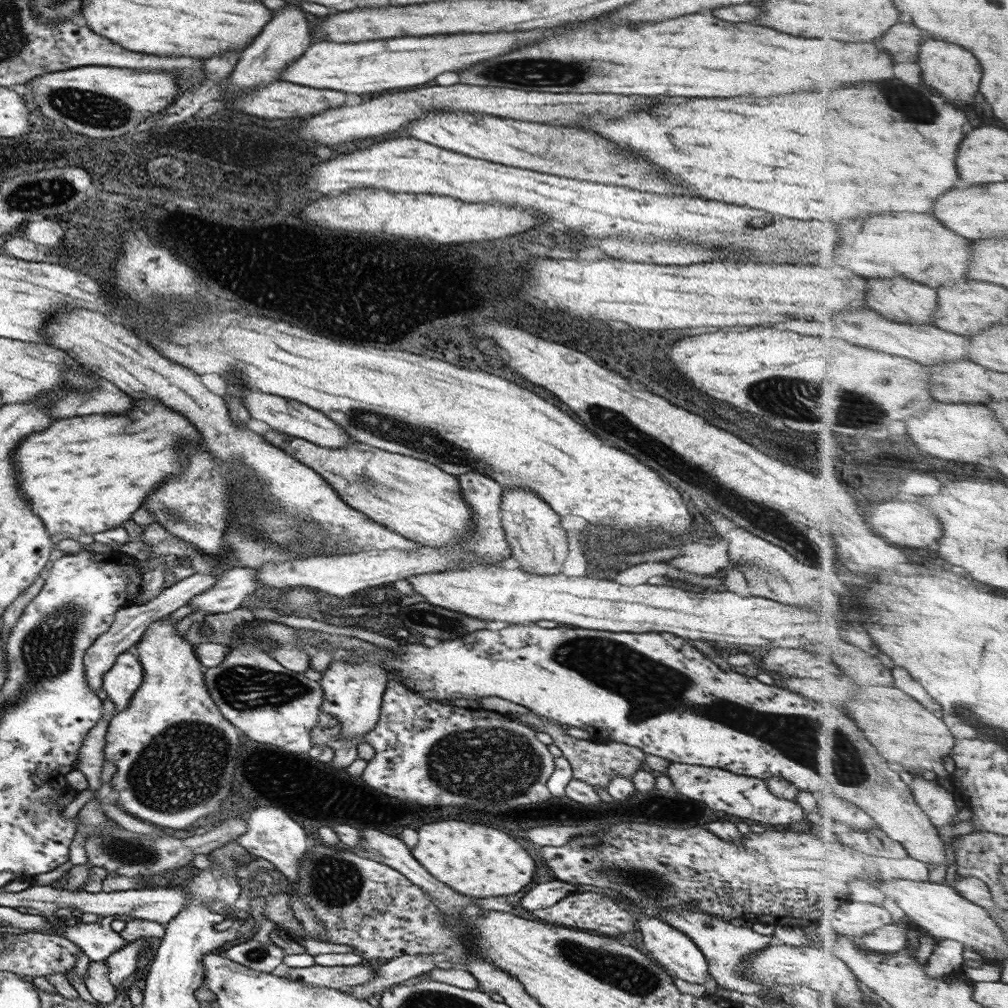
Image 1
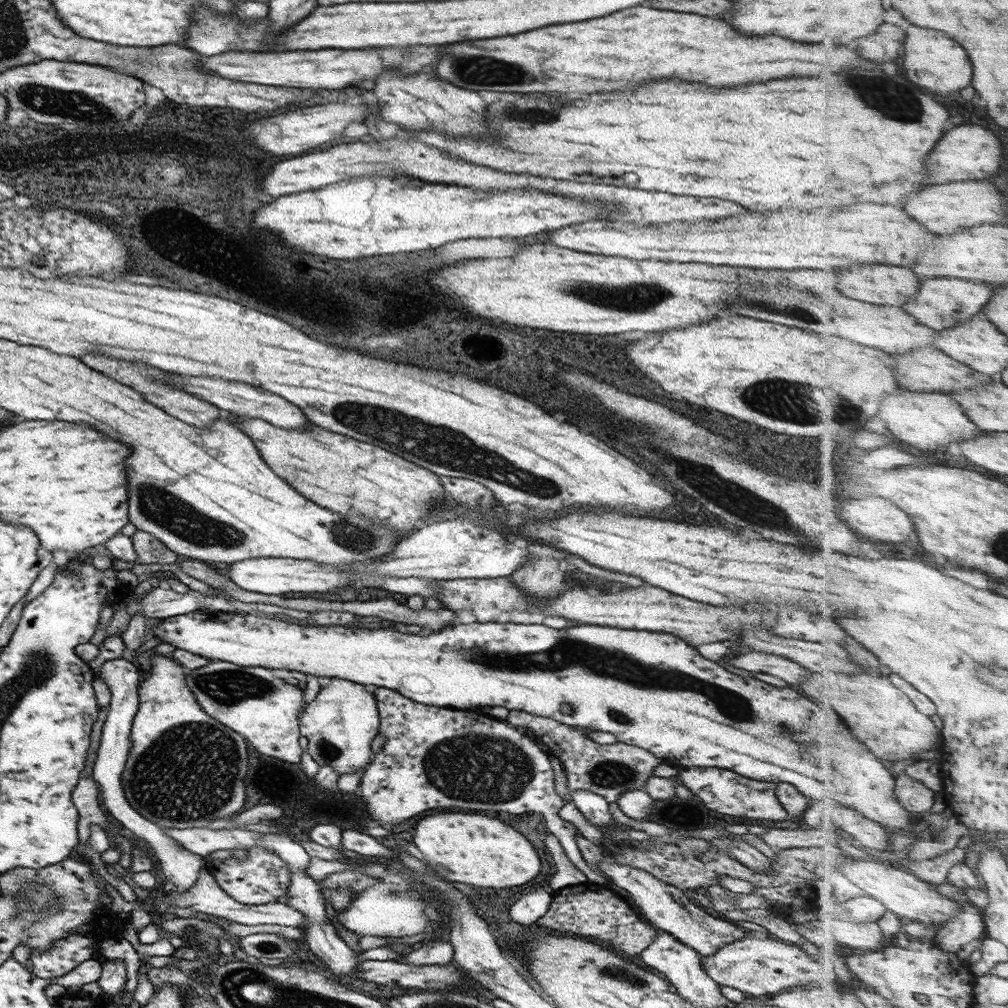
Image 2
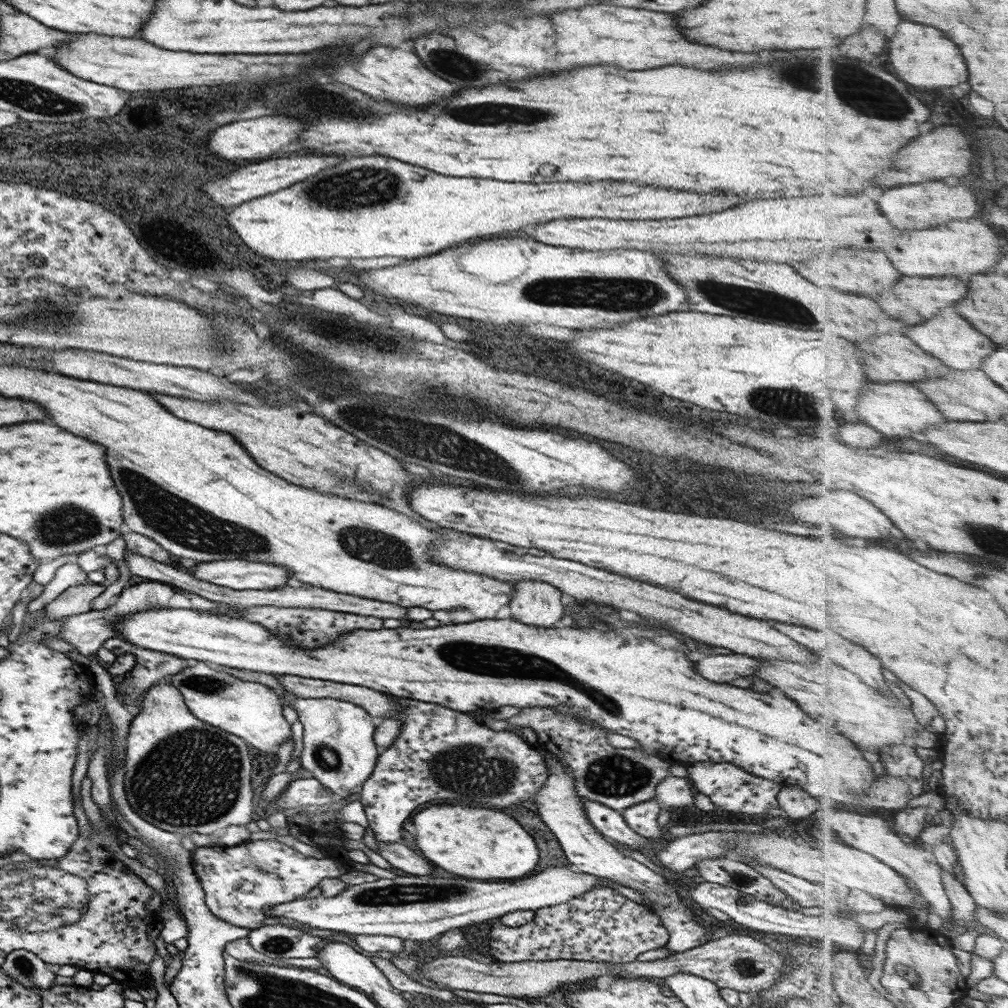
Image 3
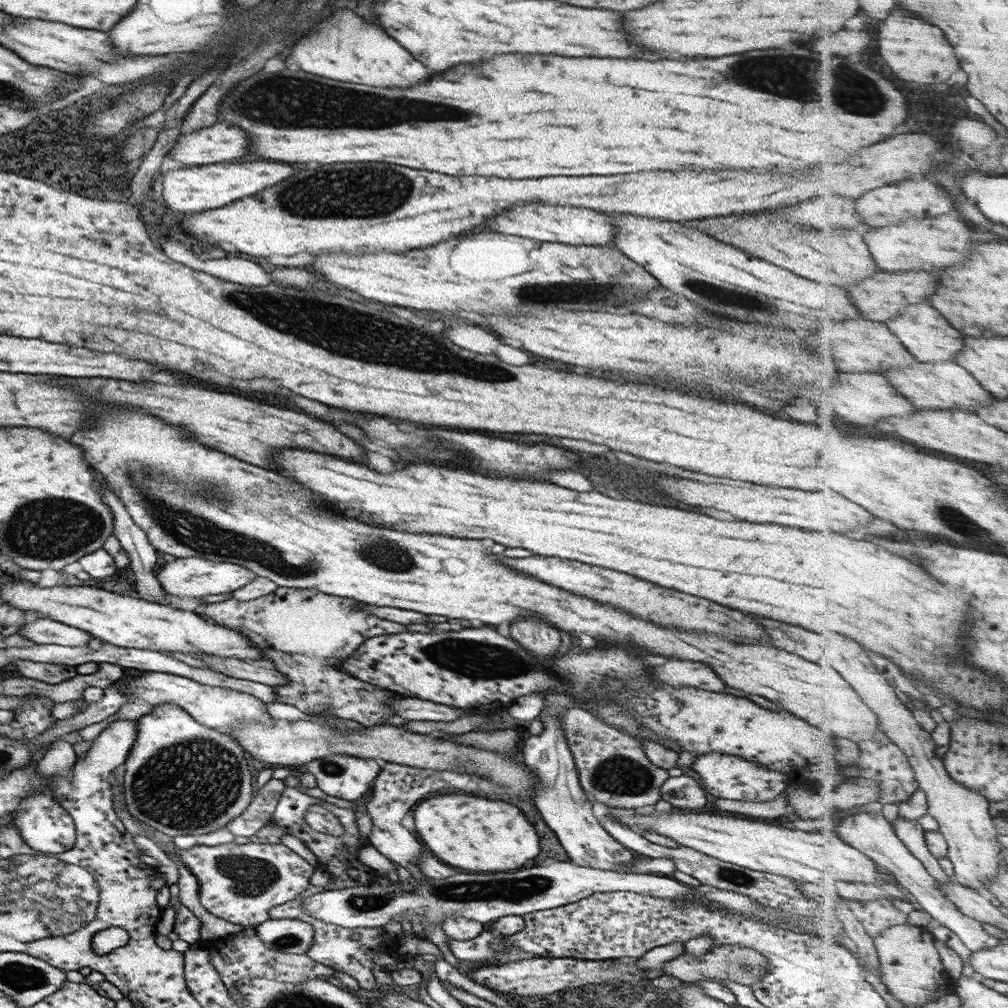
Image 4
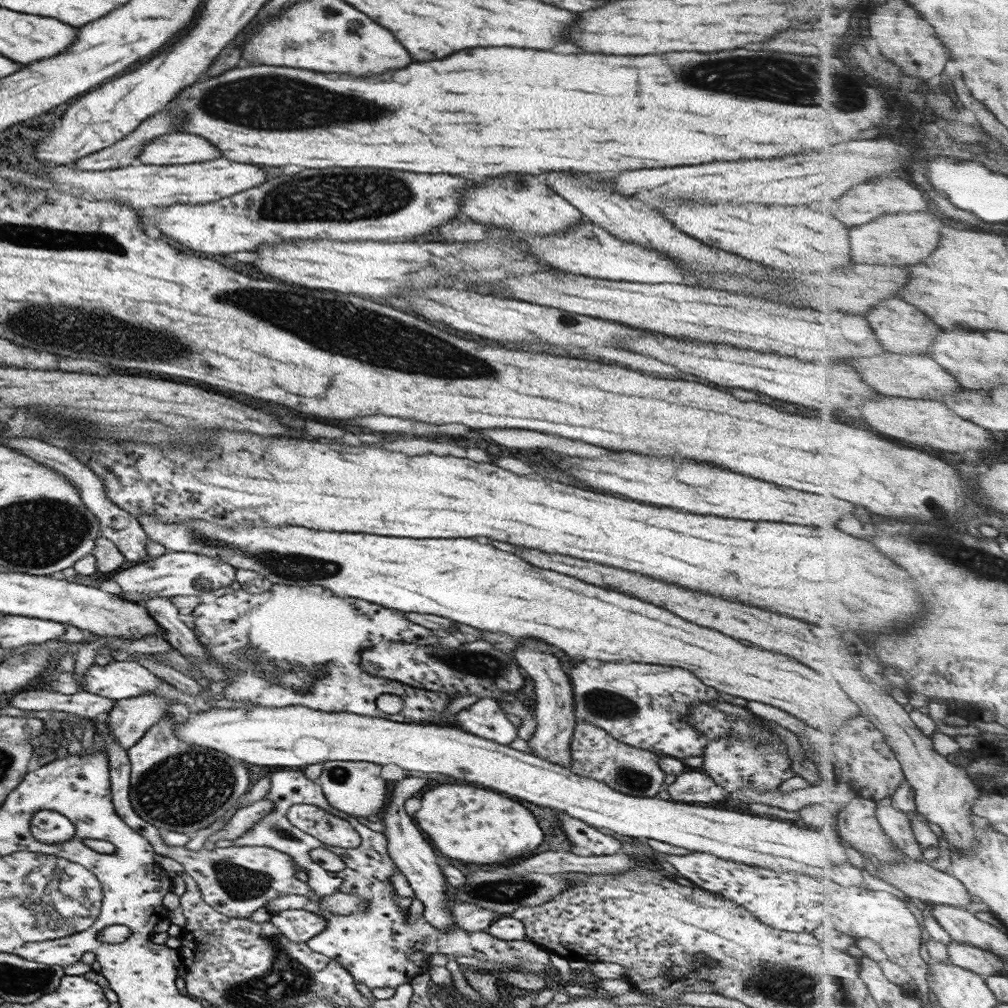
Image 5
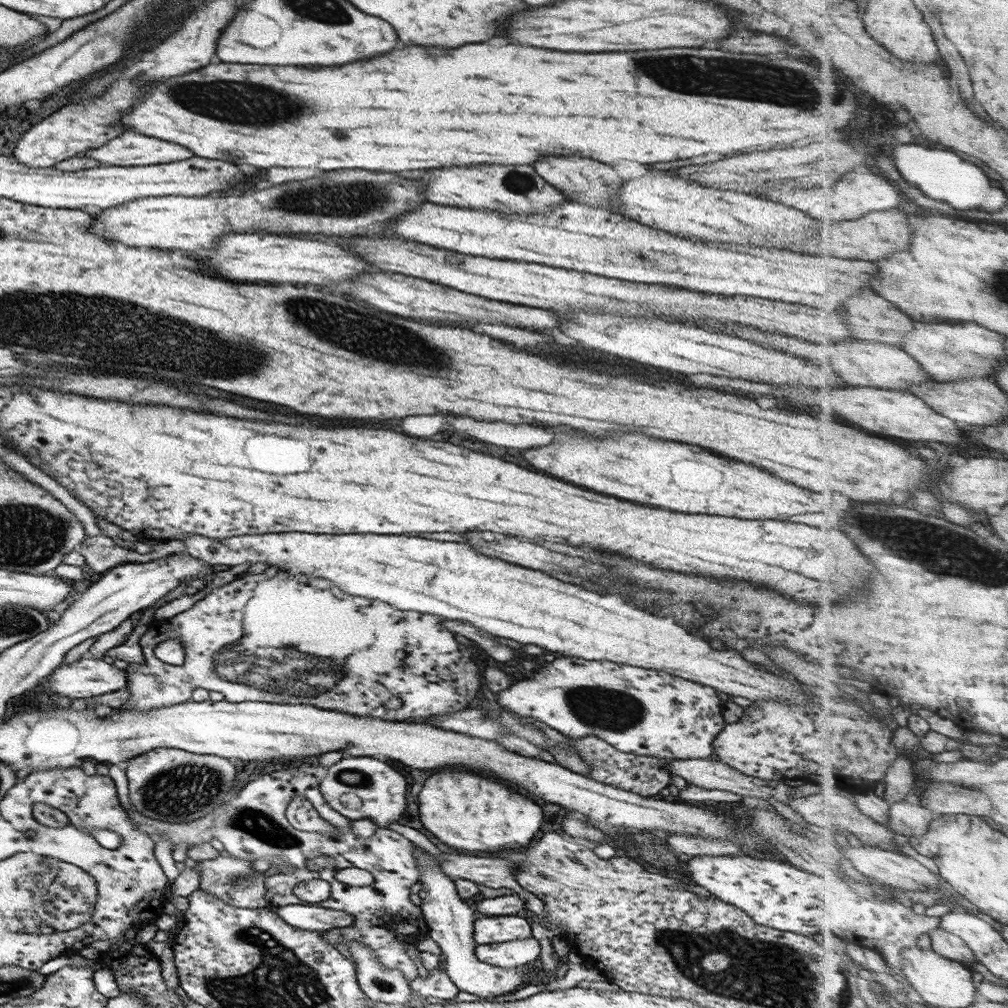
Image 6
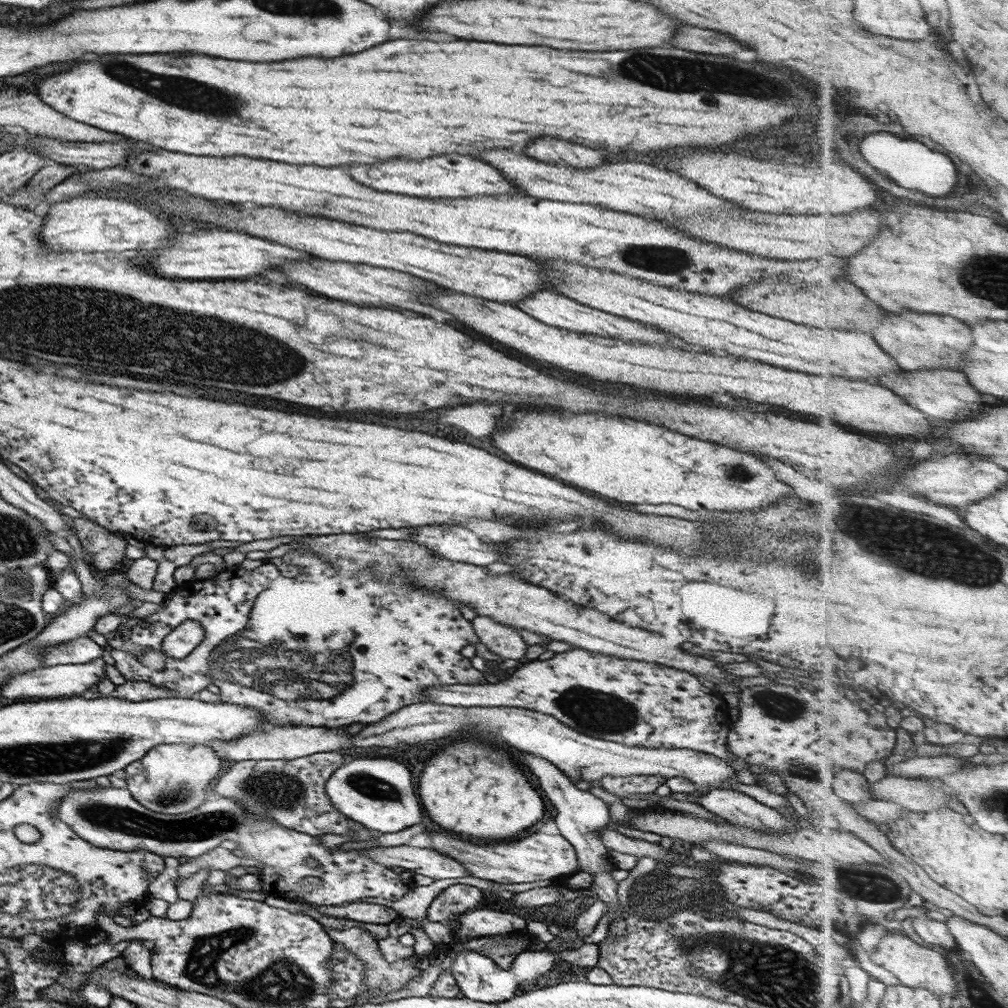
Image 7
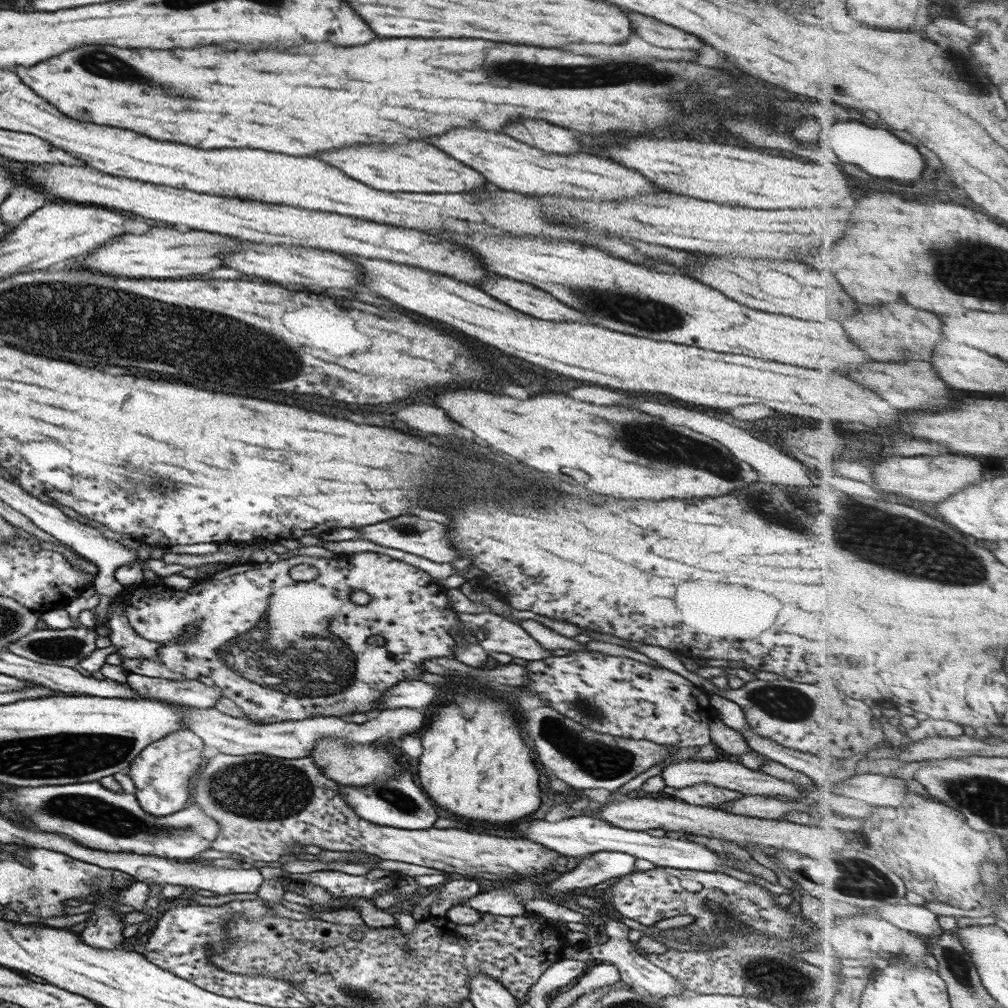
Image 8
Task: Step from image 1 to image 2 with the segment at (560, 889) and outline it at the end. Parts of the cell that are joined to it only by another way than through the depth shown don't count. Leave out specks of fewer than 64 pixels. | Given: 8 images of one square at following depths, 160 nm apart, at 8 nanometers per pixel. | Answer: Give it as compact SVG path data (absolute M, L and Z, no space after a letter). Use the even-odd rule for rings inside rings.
M543 883L543 886L521 895L510 907L509 916L514 923L527 926L534 923L547 912L550 900L555 891Z

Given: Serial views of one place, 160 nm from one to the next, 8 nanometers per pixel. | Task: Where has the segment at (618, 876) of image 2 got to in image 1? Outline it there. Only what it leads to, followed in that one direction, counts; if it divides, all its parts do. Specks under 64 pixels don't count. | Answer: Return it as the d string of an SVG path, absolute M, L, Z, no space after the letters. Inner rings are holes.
M687 907L661 908L659 914L669 926L682 932L692 940L694 945L697 945L705 957L708 964L708 974L714 978L717 989L722 988L723 990L735 990L741 994L757 995L767 992L763 985L757 984L742 974L744 974L746 958L771 944L774 941L772 936L755 933L750 926L733 926L728 923L727 918L726 921L723 921L705 912L688 910Z

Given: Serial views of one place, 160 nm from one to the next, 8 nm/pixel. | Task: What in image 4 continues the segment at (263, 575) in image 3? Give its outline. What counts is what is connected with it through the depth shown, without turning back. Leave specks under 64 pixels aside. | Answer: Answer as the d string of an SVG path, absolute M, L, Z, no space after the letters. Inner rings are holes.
M175 558L173 562L160 562L155 568L155 578L165 594L172 596L201 597L205 595L221 595L249 584L255 574L247 568L229 562L212 562L201 558Z

